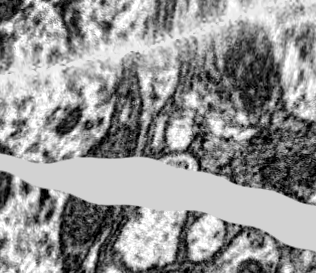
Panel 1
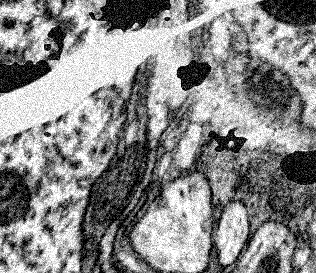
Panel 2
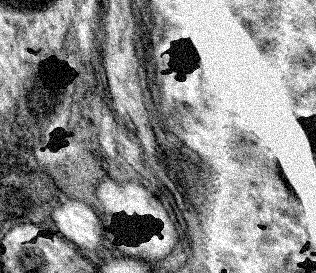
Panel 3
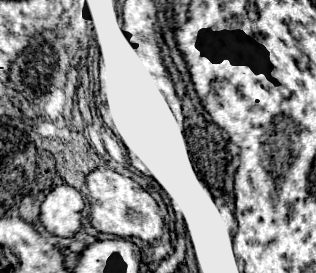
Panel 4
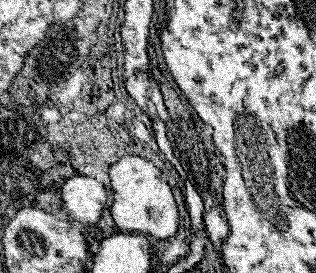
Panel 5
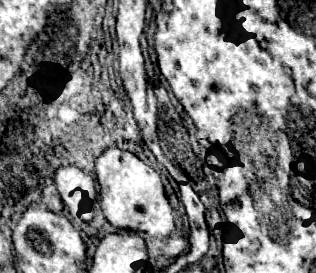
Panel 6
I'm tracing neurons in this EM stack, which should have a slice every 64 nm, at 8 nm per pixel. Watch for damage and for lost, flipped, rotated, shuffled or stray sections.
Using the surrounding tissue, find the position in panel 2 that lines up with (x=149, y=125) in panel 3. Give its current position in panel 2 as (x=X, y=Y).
(x=151, y=114)

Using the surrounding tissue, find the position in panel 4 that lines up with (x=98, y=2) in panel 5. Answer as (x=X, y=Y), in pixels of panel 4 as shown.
(x=76, y=5)

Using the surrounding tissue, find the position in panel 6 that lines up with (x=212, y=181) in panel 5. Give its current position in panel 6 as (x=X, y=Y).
(x=210, y=182)

